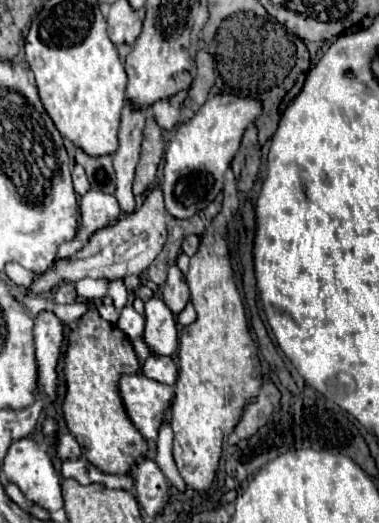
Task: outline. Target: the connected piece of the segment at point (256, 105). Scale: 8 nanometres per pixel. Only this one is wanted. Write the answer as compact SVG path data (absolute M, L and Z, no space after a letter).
M216 94L204 102L192 120L180 124L176 136L168 144L162 168L162 192L166 210L174 218L190 218L204 210L222 190L224 172L230 168L240 148L242 134L250 122L262 112L262 102L254 96Z

